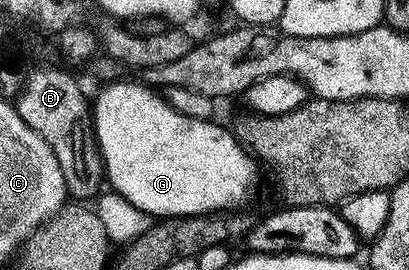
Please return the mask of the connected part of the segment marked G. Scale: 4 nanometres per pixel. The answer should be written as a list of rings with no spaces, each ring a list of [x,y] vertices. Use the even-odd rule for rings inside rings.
[[[138,80],[127,81],[108,81],[104,85],[107,87],[93,98],[95,138],[99,142],[99,155],[103,157],[105,178],[110,189],[152,216],[213,214],[246,207],[243,205],[255,194],[260,167],[235,139],[234,133],[228,127],[226,130],[218,126],[215,120],[185,116],[175,111],[162,93]]]

